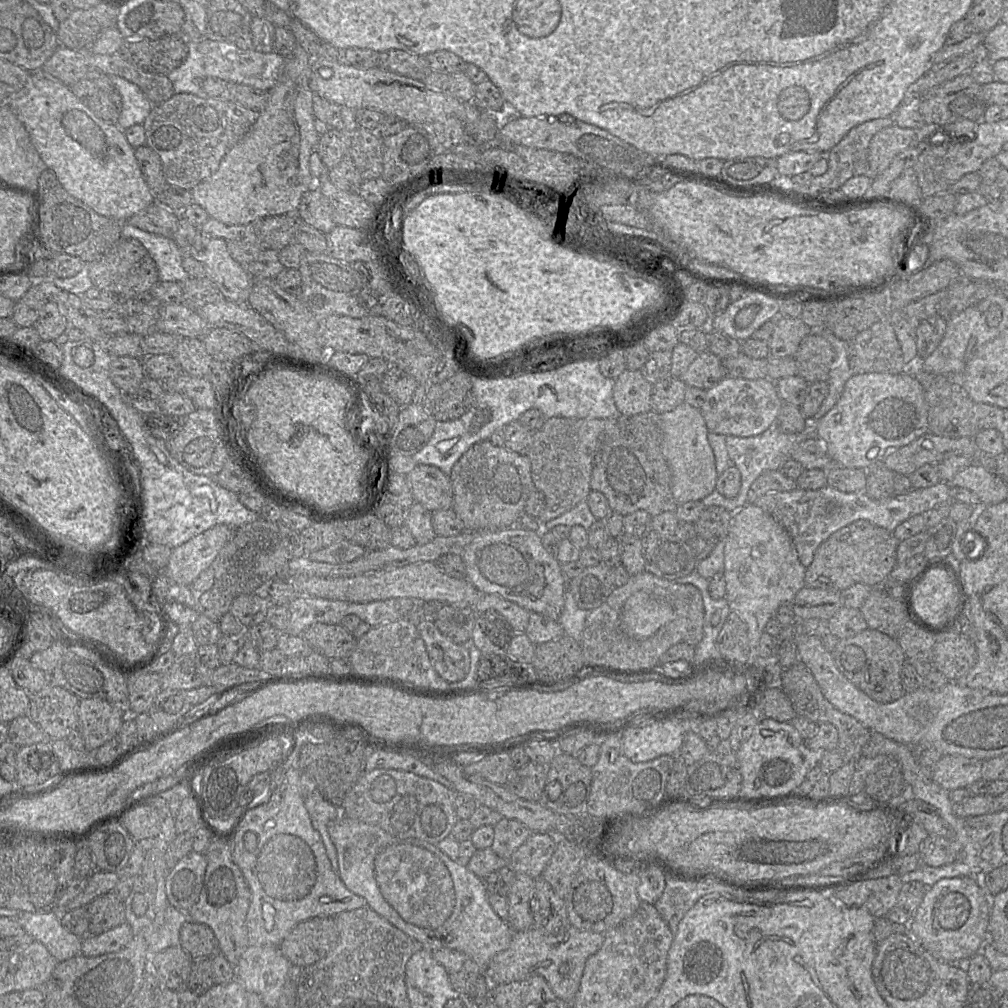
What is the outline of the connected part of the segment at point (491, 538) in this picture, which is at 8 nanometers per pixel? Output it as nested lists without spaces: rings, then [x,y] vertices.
[[[512,526],[474,532],[473,540],[461,554],[466,579],[482,595],[498,595],[530,613],[559,619],[567,590],[562,564],[542,545],[541,532]]]

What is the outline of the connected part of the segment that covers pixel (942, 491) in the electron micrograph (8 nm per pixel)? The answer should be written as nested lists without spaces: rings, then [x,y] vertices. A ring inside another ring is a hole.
[[[941,482],[924,489],[911,489],[908,494],[892,496],[884,500],[871,499],[865,491],[846,493],[828,485],[817,490],[804,490],[797,487],[791,491],[768,493],[758,498],[754,502],[754,505],[769,513],[785,528],[796,548],[800,562],[804,567],[808,567],[813,560],[816,549],[827,540],[831,534],[855,521],[868,520],[877,526],[894,532],[897,526],[911,517],[924,514],[937,505],[951,500],[950,484]]]

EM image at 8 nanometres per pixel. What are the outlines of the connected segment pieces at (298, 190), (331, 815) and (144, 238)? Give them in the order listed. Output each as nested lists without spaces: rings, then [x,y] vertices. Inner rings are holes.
[[[297,45],[293,54],[285,60],[282,74],[269,91],[266,107],[244,137],[223,157],[217,171],[204,179],[190,192],[193,202],[209,215],[228,225],[245,225],[259,219],[286,214],[296,214],[305,192],[315,186],[310,172],[309,160],[316,151],[321,126],[313,113],[314,93],[309,87],[311,56]]]
[[[318,790],[305,797],[304,804],[310,815],[313,827],[321,836],[332,869],[338,874],[337,851],[329,835],[328,825],[332,820],[341,816],[340,810],[337,806],[327,801]]]
[[[122,222],[121,235],[137,239],[147,249],[157,265],[159,281],[183,282],[190,277],[182,265],[184,254],[172,238],[144,231],[128,222]]]

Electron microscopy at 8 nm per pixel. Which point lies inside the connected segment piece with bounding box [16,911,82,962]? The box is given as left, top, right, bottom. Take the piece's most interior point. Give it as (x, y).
(45, 928)

